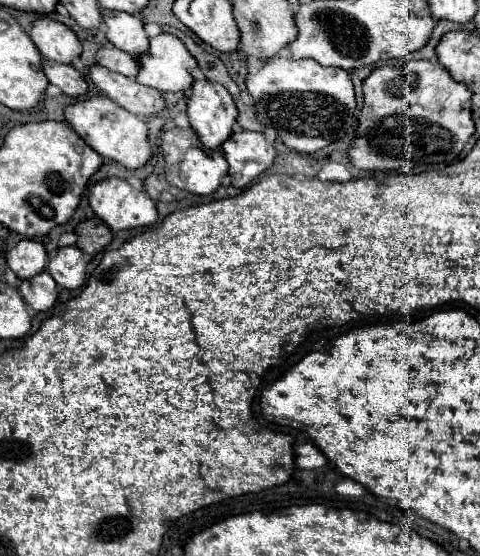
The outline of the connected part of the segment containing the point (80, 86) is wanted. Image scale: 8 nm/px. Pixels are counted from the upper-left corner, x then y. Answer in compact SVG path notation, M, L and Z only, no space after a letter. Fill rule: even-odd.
M43 61L43 73L47 75L49 83L61 87L71 97L79 97L79 95L89 93L87 79L73 65Z

